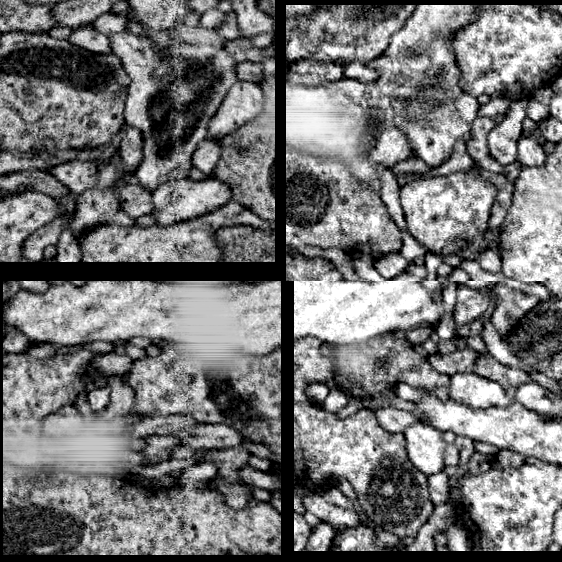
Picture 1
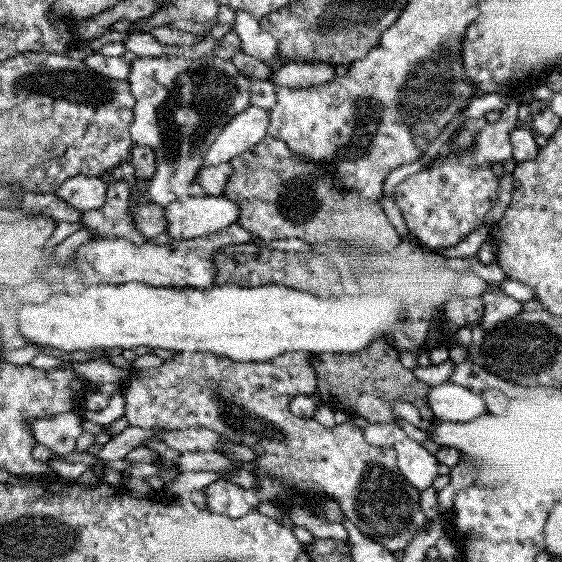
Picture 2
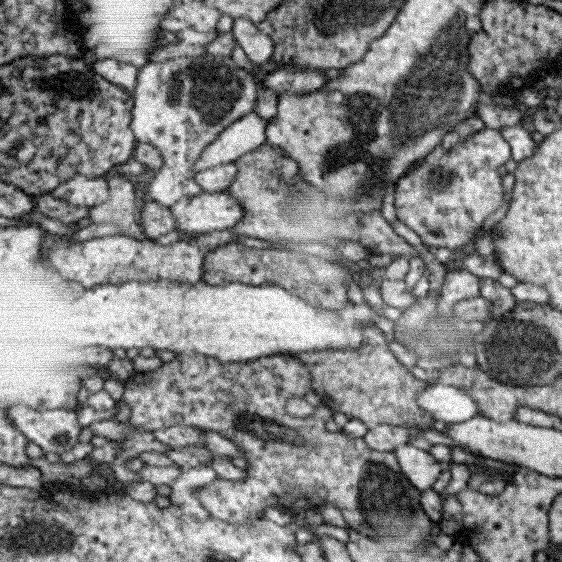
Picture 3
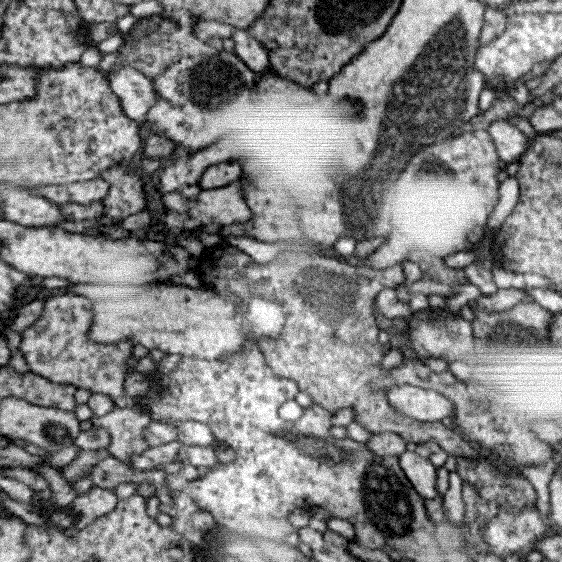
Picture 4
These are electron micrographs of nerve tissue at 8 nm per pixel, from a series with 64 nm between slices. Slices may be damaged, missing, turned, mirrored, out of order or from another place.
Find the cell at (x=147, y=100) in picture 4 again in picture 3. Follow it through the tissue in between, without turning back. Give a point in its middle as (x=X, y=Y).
(x=116, y=71)

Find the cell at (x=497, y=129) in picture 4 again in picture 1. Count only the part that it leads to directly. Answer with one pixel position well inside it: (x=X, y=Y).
(x=531, y=154)

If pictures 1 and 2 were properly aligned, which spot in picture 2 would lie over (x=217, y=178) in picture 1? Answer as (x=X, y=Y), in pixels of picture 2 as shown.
(x=224, y=198)

